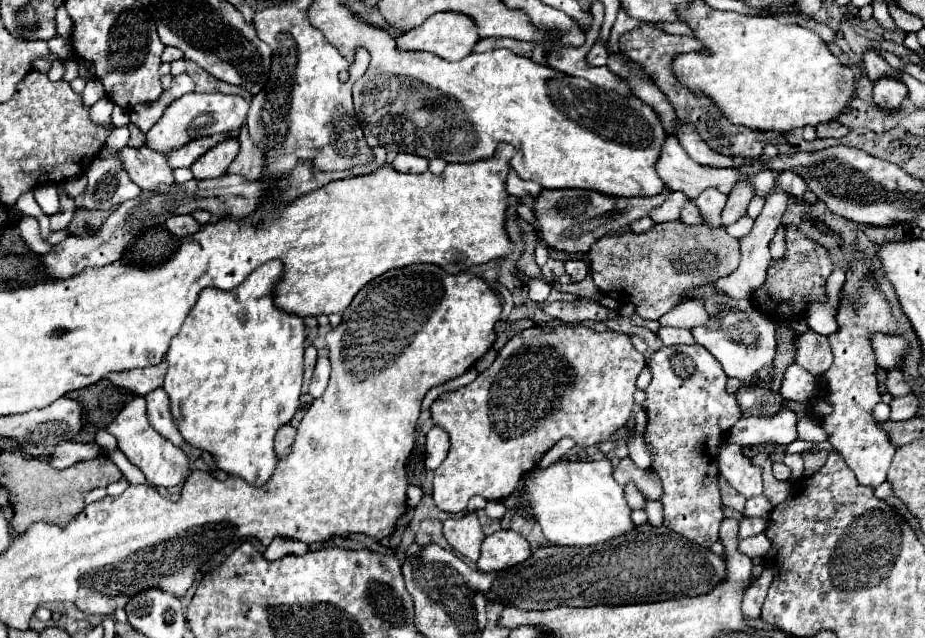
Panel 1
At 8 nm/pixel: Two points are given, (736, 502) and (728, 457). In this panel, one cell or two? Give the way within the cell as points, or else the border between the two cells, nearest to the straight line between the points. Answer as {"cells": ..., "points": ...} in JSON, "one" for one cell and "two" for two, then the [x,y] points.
{"cells":"two","points":[[721,476],[747,499]]}

